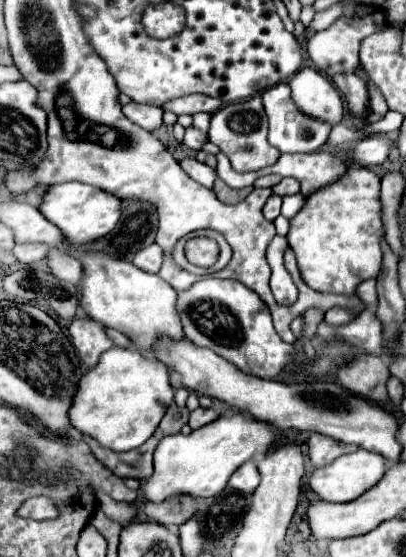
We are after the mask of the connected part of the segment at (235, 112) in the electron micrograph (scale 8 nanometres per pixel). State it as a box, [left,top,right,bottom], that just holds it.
[209,95,281,173]

